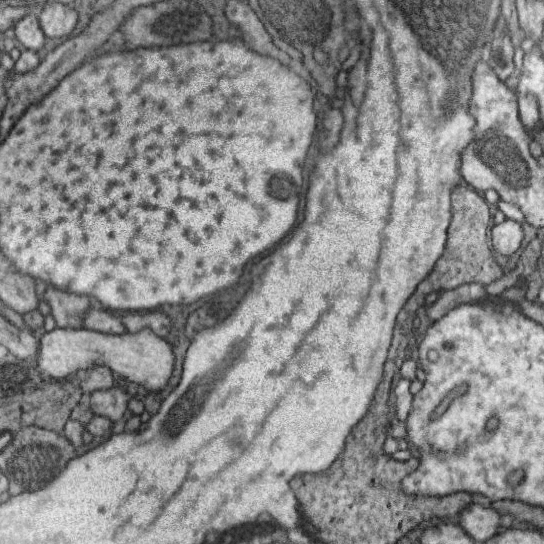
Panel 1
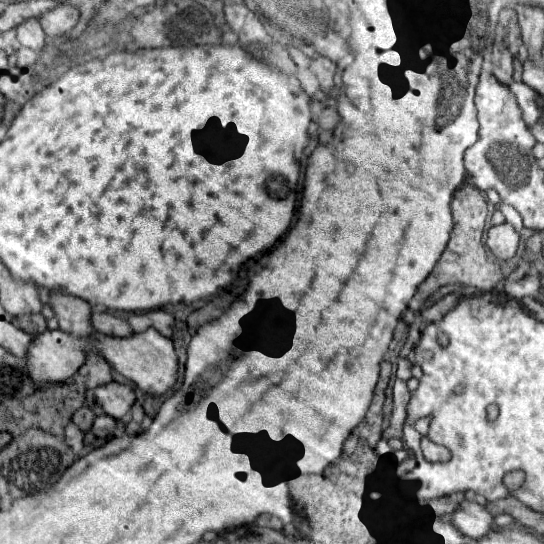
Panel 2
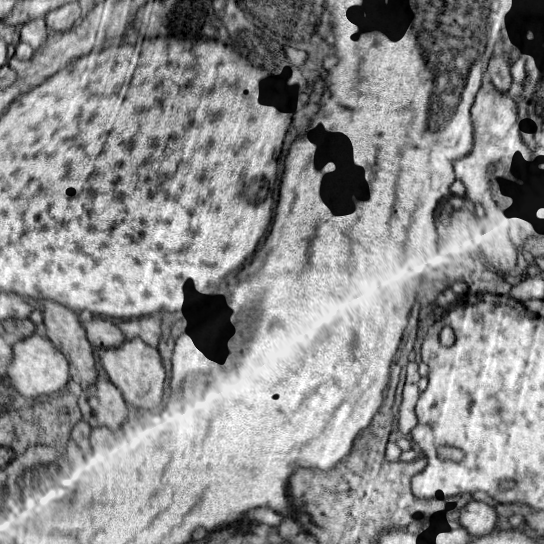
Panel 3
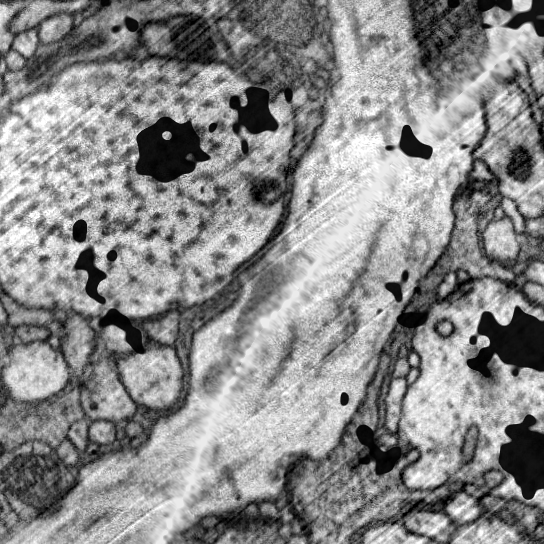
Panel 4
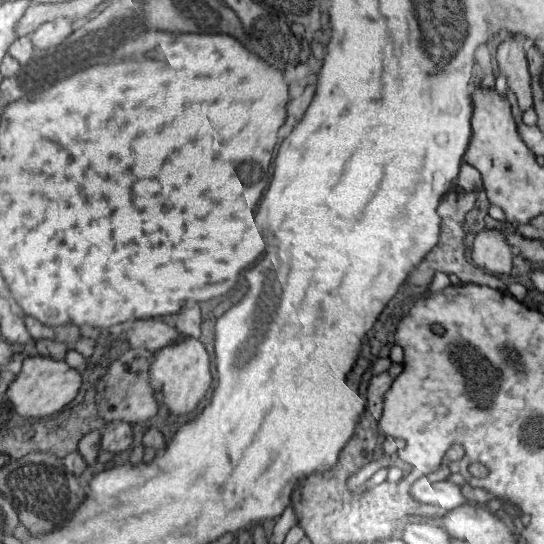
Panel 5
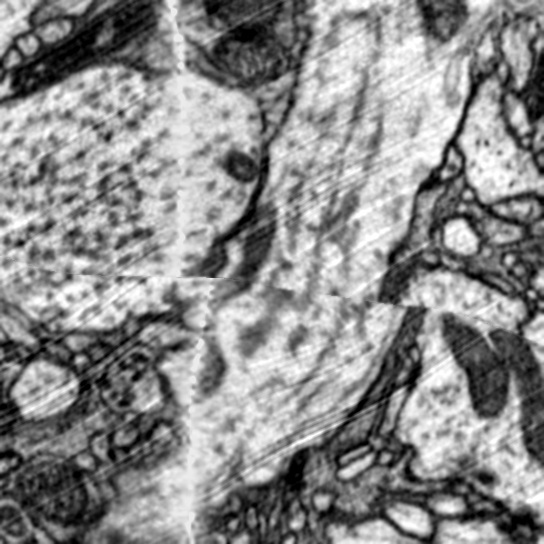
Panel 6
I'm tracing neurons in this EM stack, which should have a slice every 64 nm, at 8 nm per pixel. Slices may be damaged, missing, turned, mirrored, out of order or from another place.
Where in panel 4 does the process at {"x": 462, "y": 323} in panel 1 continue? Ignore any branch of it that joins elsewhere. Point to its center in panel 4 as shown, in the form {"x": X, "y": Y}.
{"x": 502, "y": 371}

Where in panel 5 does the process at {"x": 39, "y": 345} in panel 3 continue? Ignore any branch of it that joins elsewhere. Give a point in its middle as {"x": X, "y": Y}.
{"x": 44, "y": 389}

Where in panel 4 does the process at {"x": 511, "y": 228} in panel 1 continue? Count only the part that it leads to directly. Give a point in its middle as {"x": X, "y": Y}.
{"x": 500, "y": 241}

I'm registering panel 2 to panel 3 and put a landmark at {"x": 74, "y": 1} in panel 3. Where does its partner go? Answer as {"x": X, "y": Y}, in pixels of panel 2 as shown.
{"x": 73, "y": 5}

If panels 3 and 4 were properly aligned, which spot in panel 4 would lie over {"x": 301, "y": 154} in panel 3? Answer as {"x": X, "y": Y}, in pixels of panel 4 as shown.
{"x": 314, "y": 166}

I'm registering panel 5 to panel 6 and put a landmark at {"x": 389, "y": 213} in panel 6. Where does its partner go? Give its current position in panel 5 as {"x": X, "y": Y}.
{"x": 408, "y": 221}

